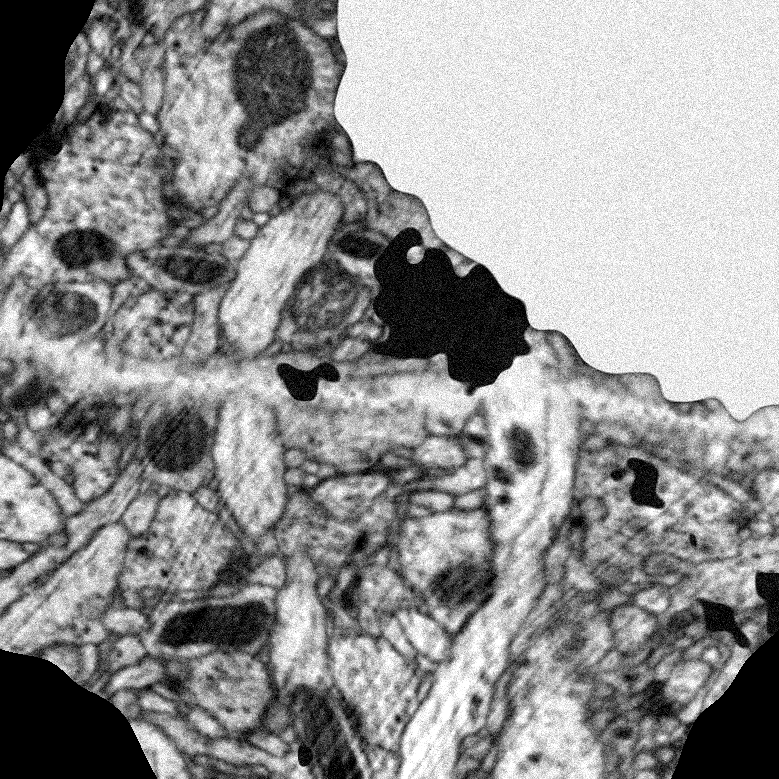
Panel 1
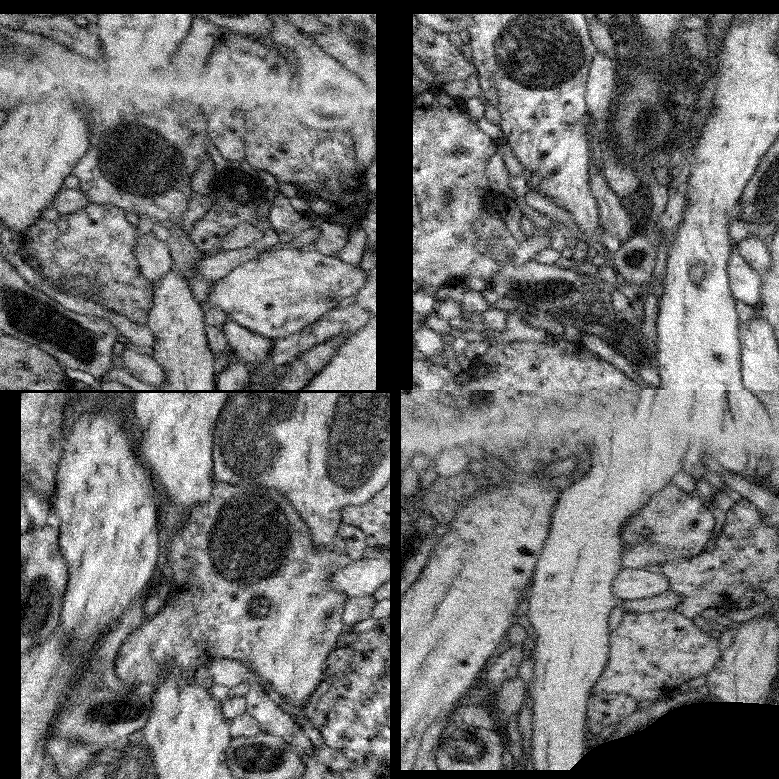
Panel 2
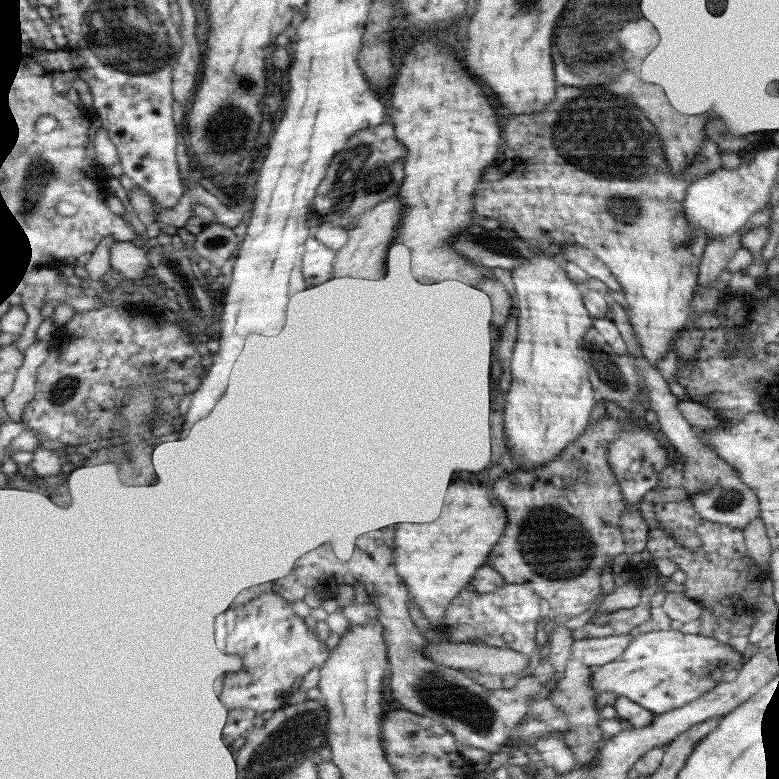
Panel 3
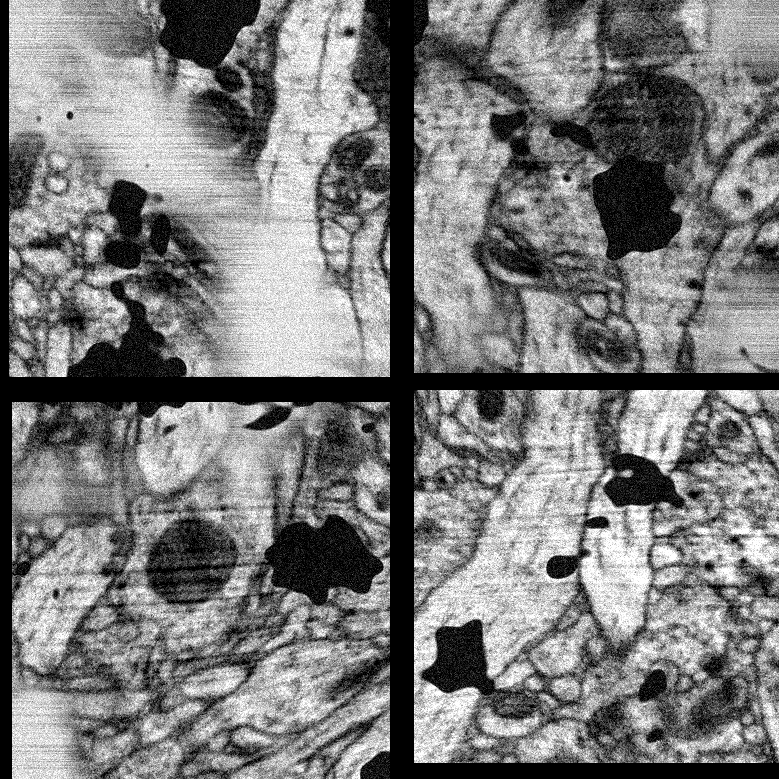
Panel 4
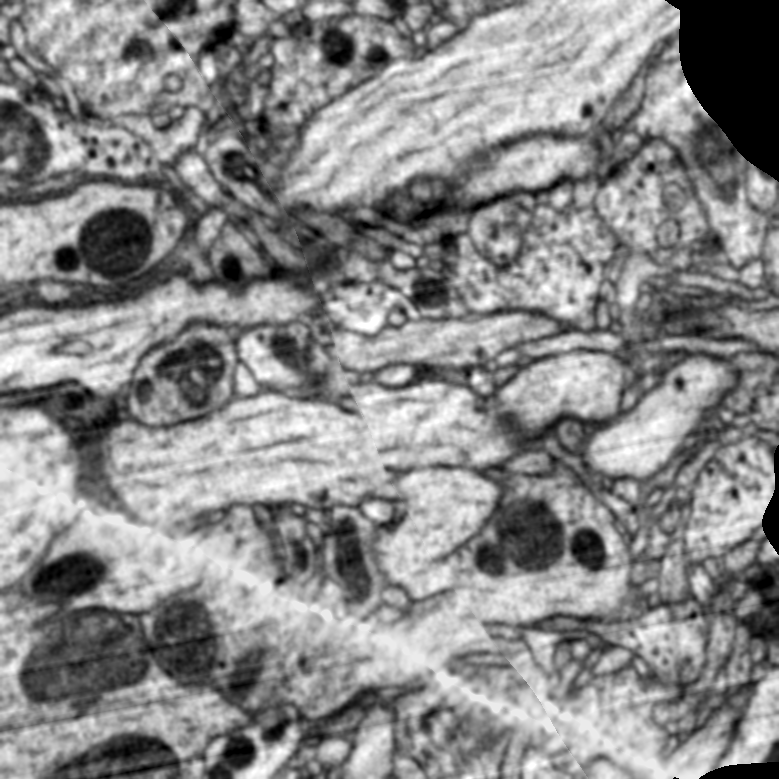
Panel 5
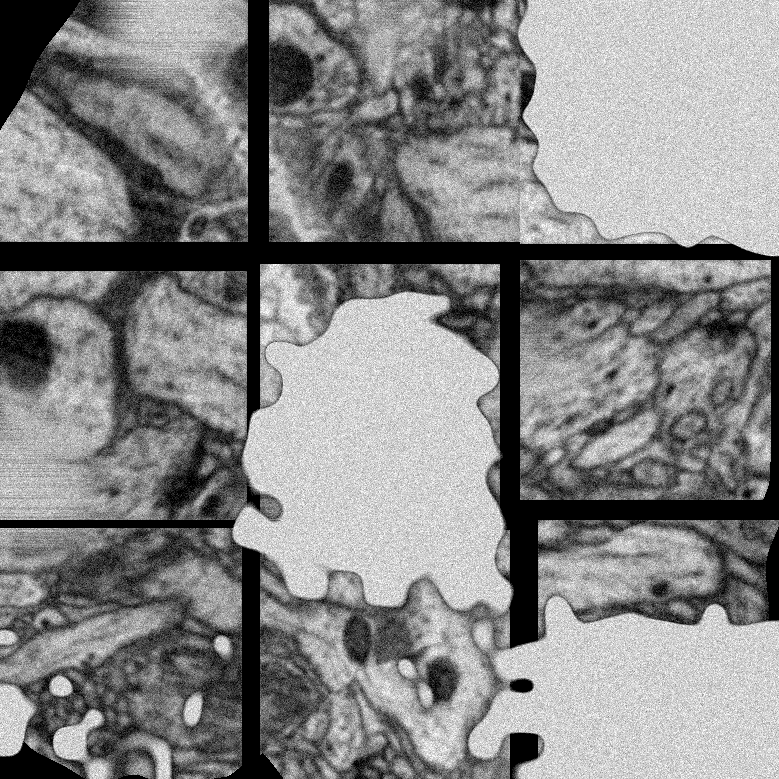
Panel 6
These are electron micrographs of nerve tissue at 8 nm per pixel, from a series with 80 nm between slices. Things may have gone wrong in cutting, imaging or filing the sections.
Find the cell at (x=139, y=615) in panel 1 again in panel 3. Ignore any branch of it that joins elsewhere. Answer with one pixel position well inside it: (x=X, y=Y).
(x=553, y=753)

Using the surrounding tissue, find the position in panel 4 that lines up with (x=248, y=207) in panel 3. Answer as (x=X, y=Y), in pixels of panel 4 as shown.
(x=255, y=184)

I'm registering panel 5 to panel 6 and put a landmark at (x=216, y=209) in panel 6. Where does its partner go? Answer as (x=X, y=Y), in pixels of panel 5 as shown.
(x=147, y=366)

